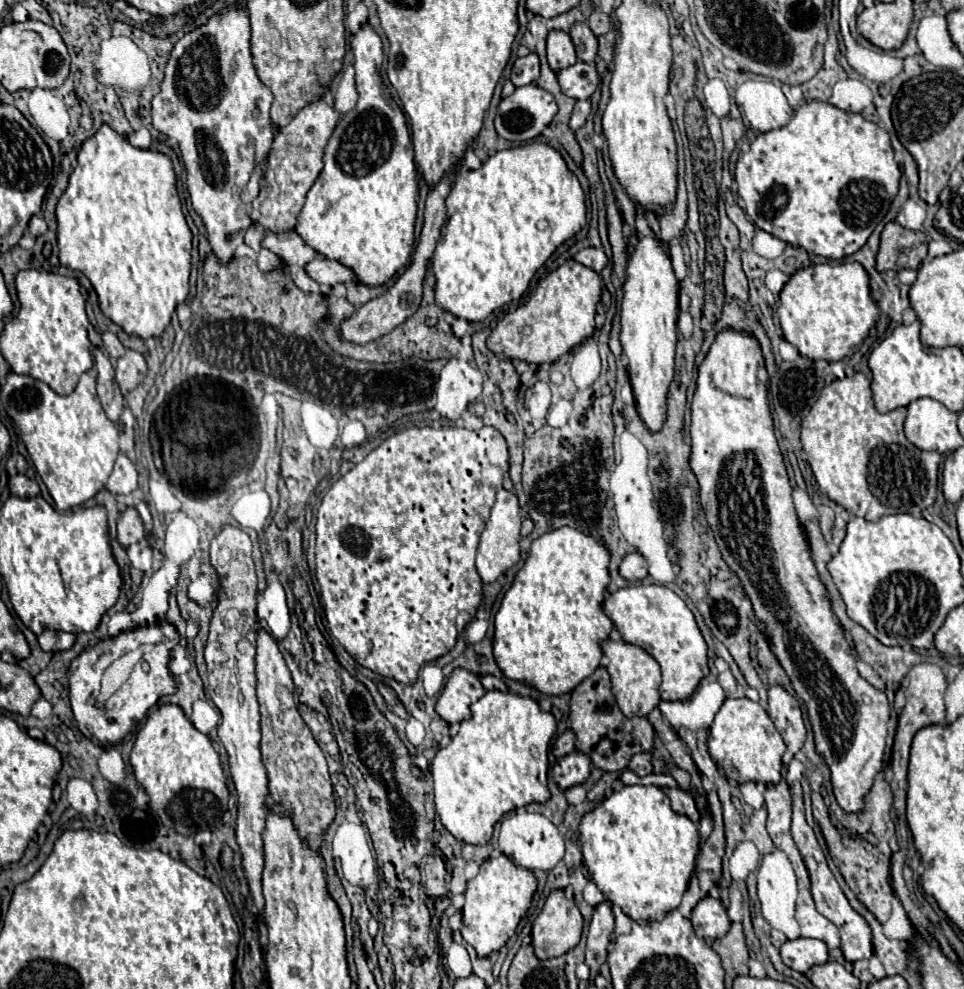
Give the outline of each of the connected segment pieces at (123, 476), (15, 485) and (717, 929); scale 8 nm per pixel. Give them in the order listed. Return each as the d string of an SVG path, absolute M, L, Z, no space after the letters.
M118 455L116 459L116 465L114 465L114 471L106 483L106 489L110 493L122 493L122 495L128 495L132 493L134 489L138 487L138 473L136 473L136 467L134 463L126 457L126 455Z
M14 475L9 478L8 487L12 491L12 495L20 497L20 499L28 499L28 497L36 497L40 493L40 487L34 479L28 479L26 475Z
M714 897L700 899L690 915L690 921L694 925L696 935L702 939L720 939L730 929L726 907Z

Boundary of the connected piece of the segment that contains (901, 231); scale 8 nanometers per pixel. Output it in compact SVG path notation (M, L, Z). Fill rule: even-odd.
M890 221L880 239L880 251L876 257L876 269L884 271L900 271L904 267L916 269L928 253L928 237L922 231L910 231Z

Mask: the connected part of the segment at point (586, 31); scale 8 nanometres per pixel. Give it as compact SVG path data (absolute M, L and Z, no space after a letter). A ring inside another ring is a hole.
M576 23L570 29L570 37L572 37L572 43L576 47L576 55L580 61L590 63L596 59L596 51L598 51L596 35L590 31L590 27L586 23Z

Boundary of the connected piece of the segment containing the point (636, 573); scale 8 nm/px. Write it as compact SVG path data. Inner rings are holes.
M630 553L620 563L620 575L628 581L642 581L648 575L648 563L640 553Z

